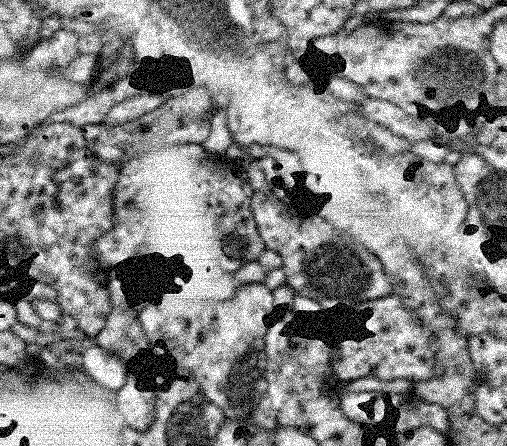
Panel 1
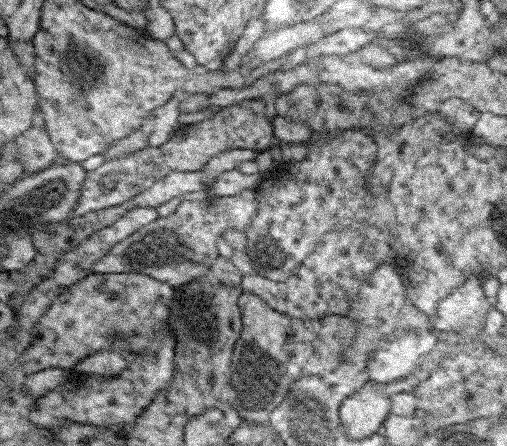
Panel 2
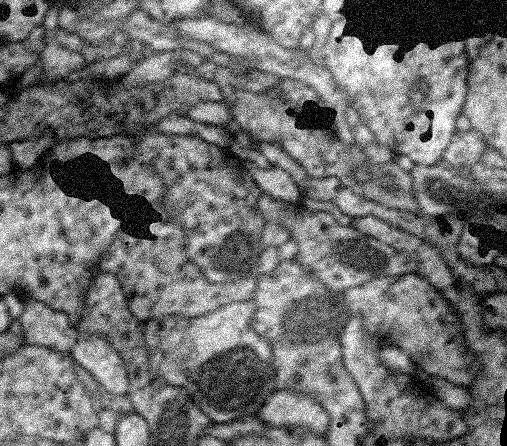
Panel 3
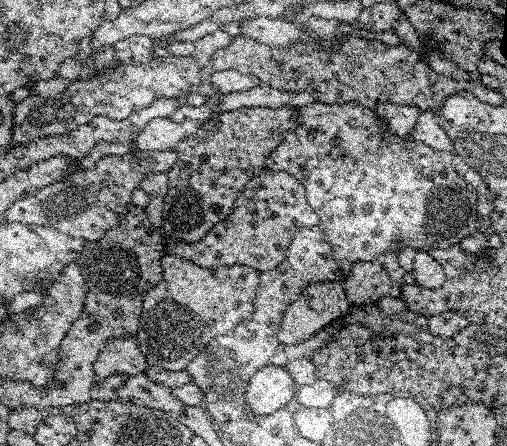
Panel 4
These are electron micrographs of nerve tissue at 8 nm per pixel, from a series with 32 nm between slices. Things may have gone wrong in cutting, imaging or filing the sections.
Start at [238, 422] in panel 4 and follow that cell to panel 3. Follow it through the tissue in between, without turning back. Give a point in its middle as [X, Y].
[172, 425]

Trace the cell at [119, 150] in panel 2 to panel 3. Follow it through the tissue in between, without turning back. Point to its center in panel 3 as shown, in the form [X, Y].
[361, 135]

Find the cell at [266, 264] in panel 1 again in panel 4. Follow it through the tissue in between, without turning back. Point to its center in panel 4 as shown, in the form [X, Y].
[153, 184]

